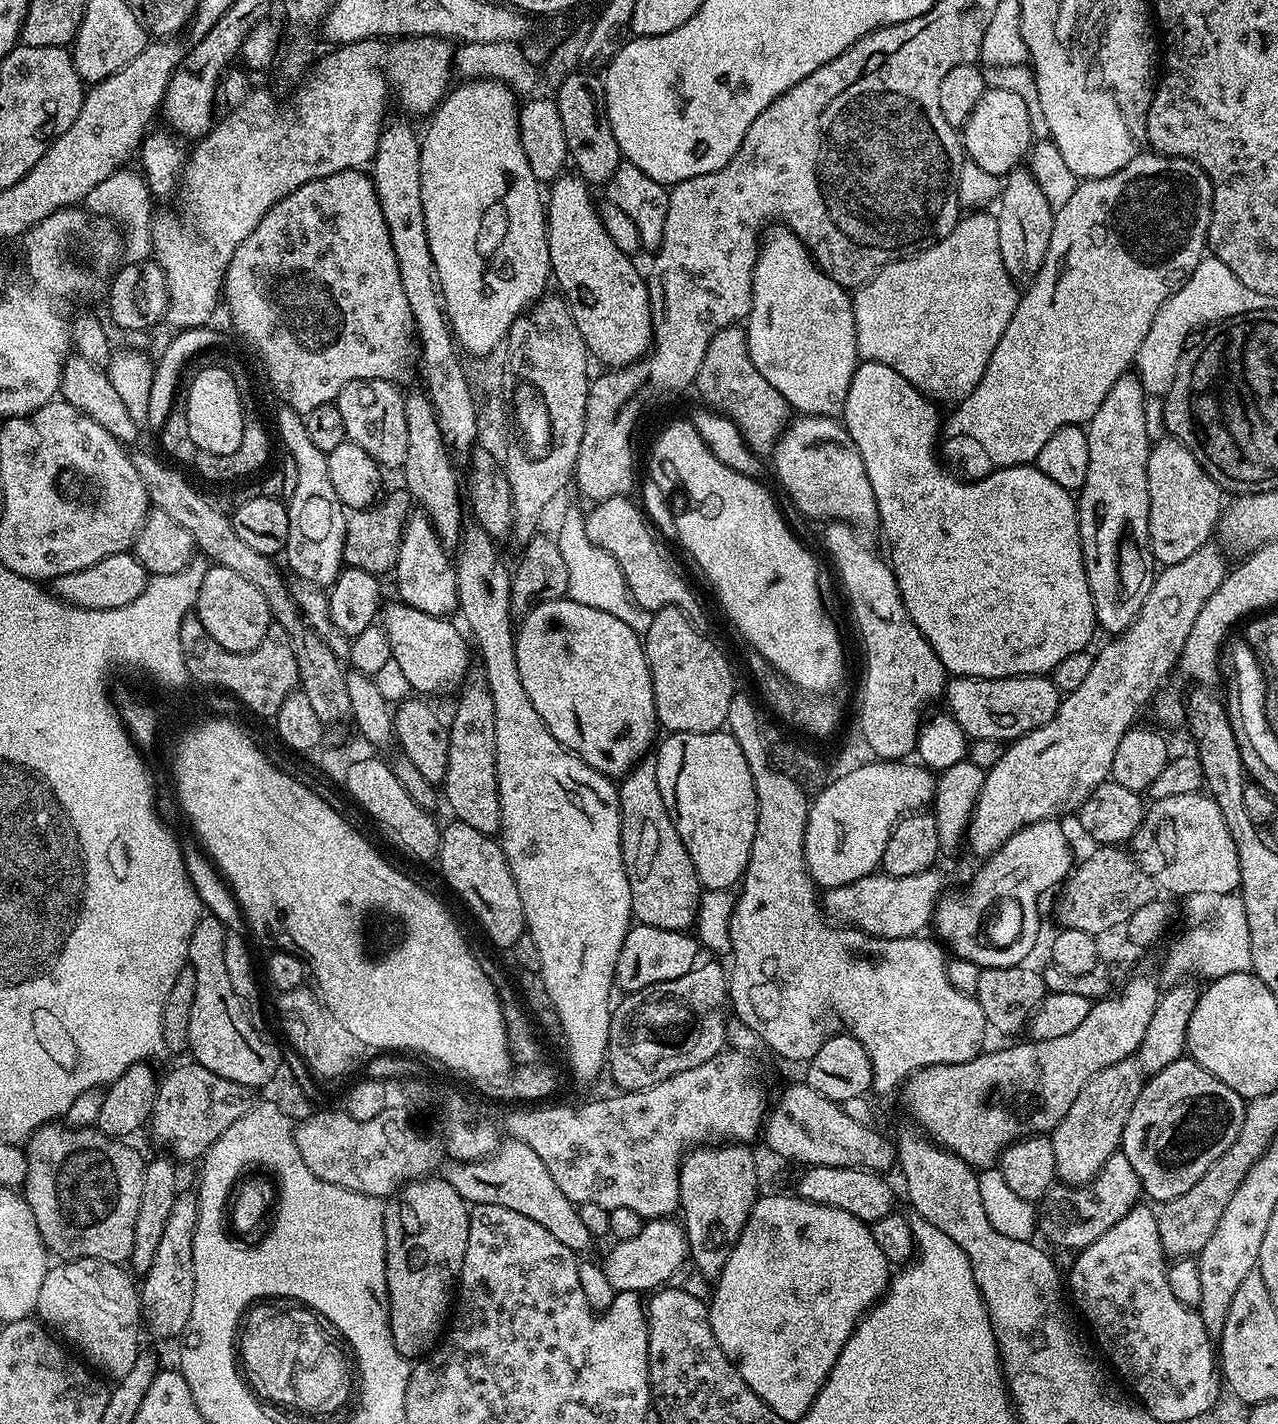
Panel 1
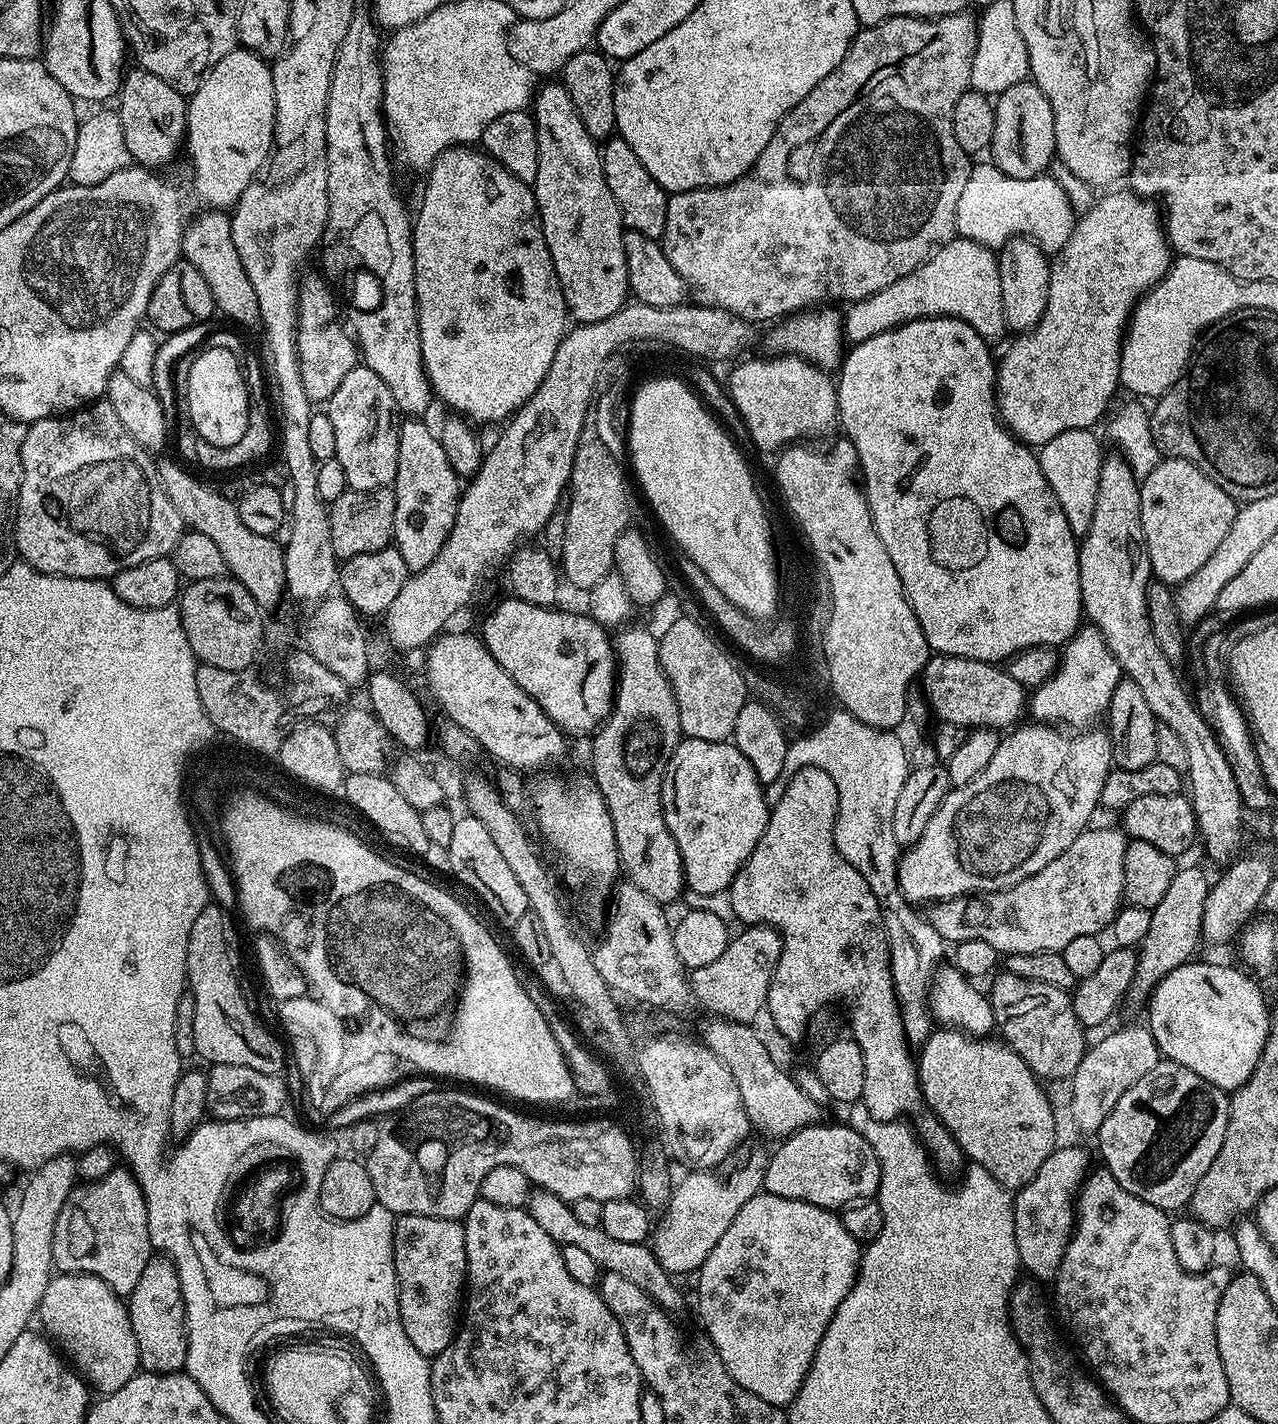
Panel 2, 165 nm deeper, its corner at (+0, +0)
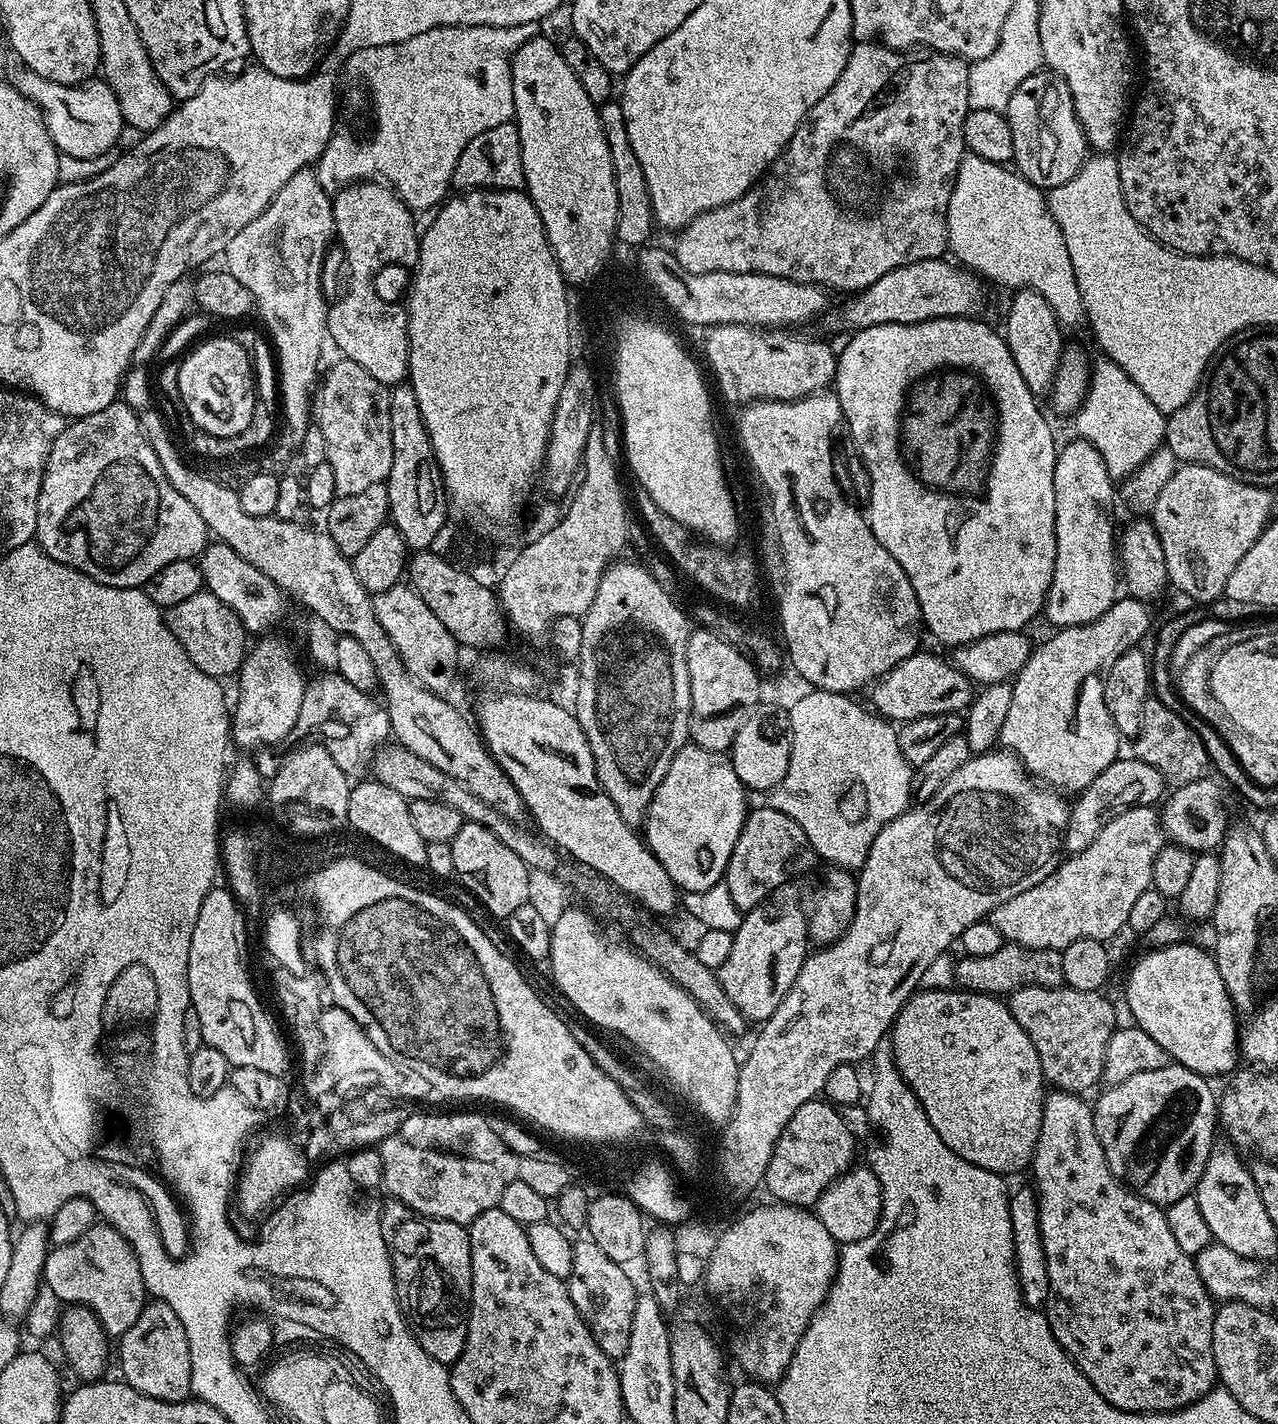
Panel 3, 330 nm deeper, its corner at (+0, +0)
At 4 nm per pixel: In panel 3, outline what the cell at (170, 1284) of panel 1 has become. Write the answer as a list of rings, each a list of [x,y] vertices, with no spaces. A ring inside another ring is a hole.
[[[153,1299],[145,1303],[138,1322],[118,1337],[120,1344],[120,1372],[123,1383],[134,1390],[162,1402],[178,1402],[192,1396],[190,1378],[190,1346],[178,1314],[168,1304]]]

